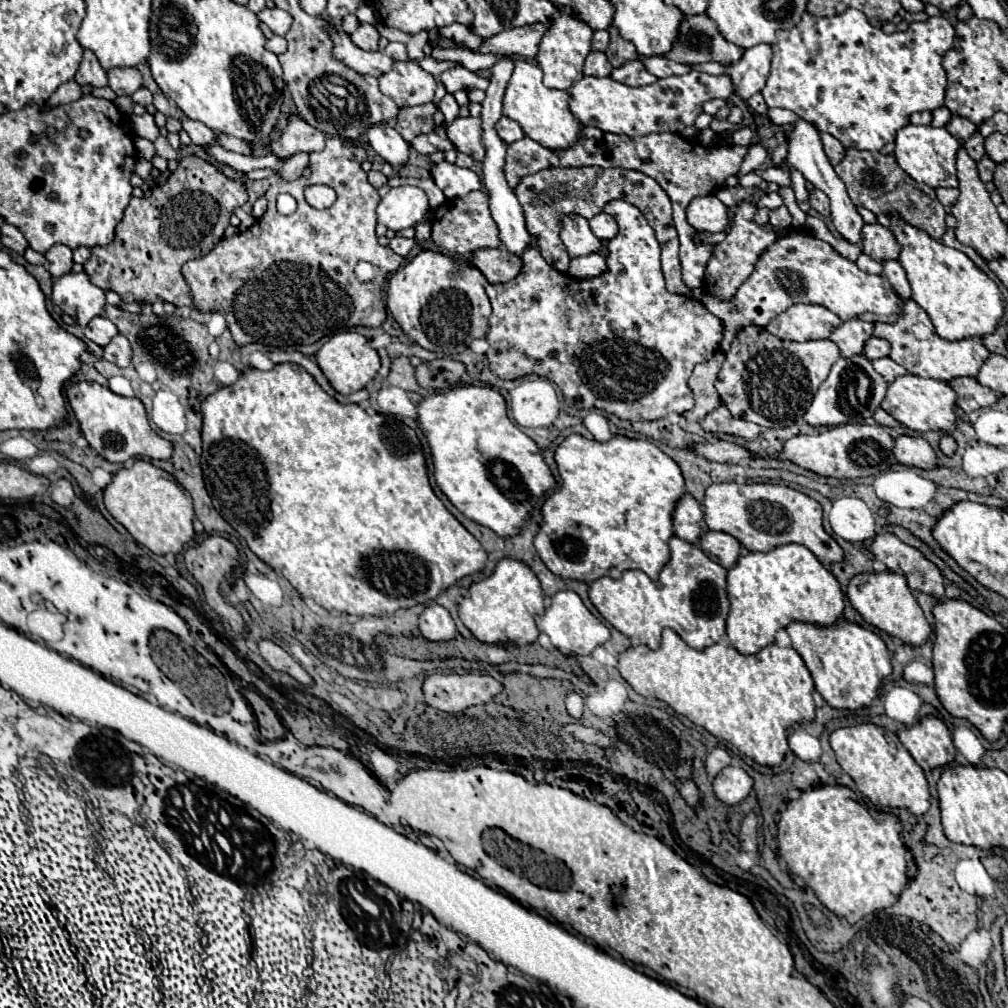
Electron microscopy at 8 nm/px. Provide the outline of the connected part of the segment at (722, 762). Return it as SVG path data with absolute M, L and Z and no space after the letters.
M714 748L708 754L708 762L706 762L706 772L708 776L716 776L722 768L726 768L730 764L730 754L724 748Z

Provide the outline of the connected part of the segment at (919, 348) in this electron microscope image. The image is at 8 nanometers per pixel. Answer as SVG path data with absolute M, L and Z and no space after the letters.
M904 300L898 320L892 324L878 322L876 330L874 330L876 338L884 338L890 342L890 358L894 362L898 362L900 366L904 366L910 374L916 374L922 378L934 378L934 380L942 380L942 382L948 382L958 376L974 378L978 374L982 362L990 356L990 352L986 350L986 346L982 344L980 338L962 338L956 342L948 342L944 338L936 338L934 330L926 338L920 338L920 334L916 334L916 328L920 324L924 326L924 330L932 330L932 322L930 322L928 314L924 314L924 310L920 310L920 306L916 302Z

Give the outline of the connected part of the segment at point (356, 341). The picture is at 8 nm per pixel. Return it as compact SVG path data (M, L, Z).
M340 332L334 338L330 338L318 352L316 362L322 368L324 376L332 384L332 388L340 394L352 394L356 390L362 390L378 372L380 368L380 356L370 346L368 338L364 338L358 332Z

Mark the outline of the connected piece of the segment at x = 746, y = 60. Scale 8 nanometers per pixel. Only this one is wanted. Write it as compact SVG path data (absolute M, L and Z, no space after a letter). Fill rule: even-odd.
M756 44L744 50L742 58L732 66L725 67L717 62L708 62L690 67L692 70L710 75L730 74L738 94L742 98L750 98L752 94L764 88L770 72L770 60L772 60L772 48L768 44Z

